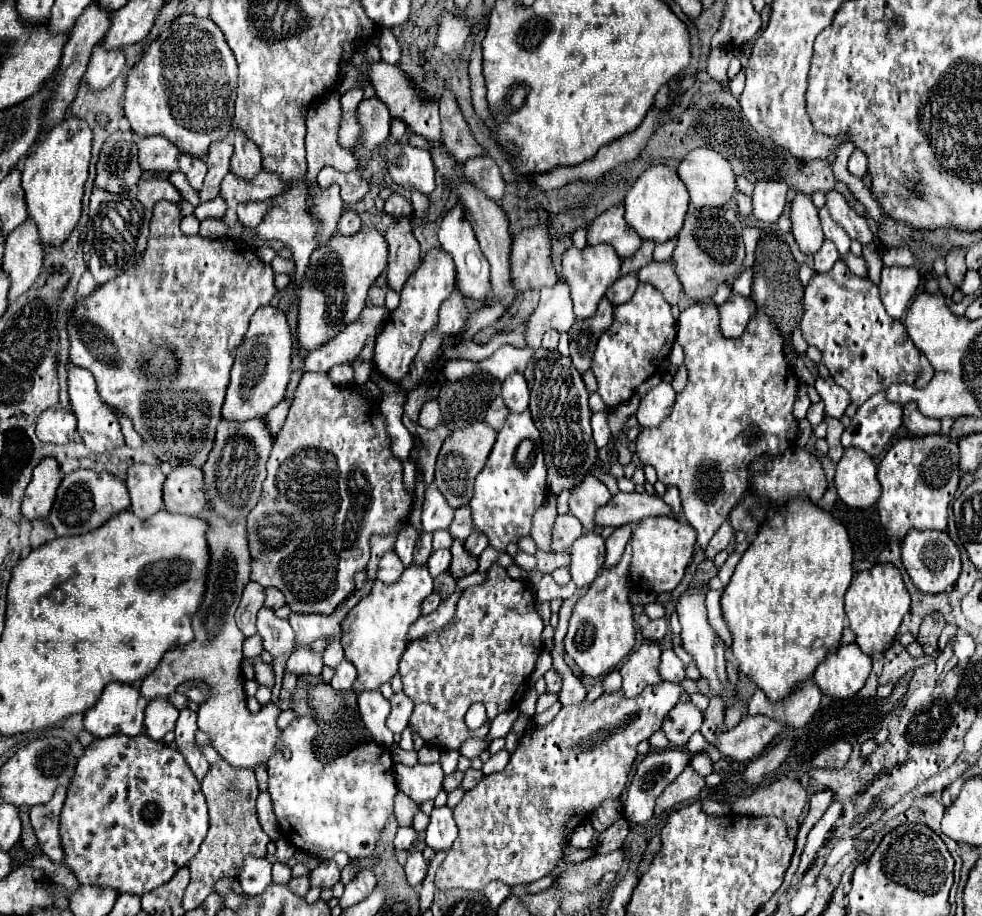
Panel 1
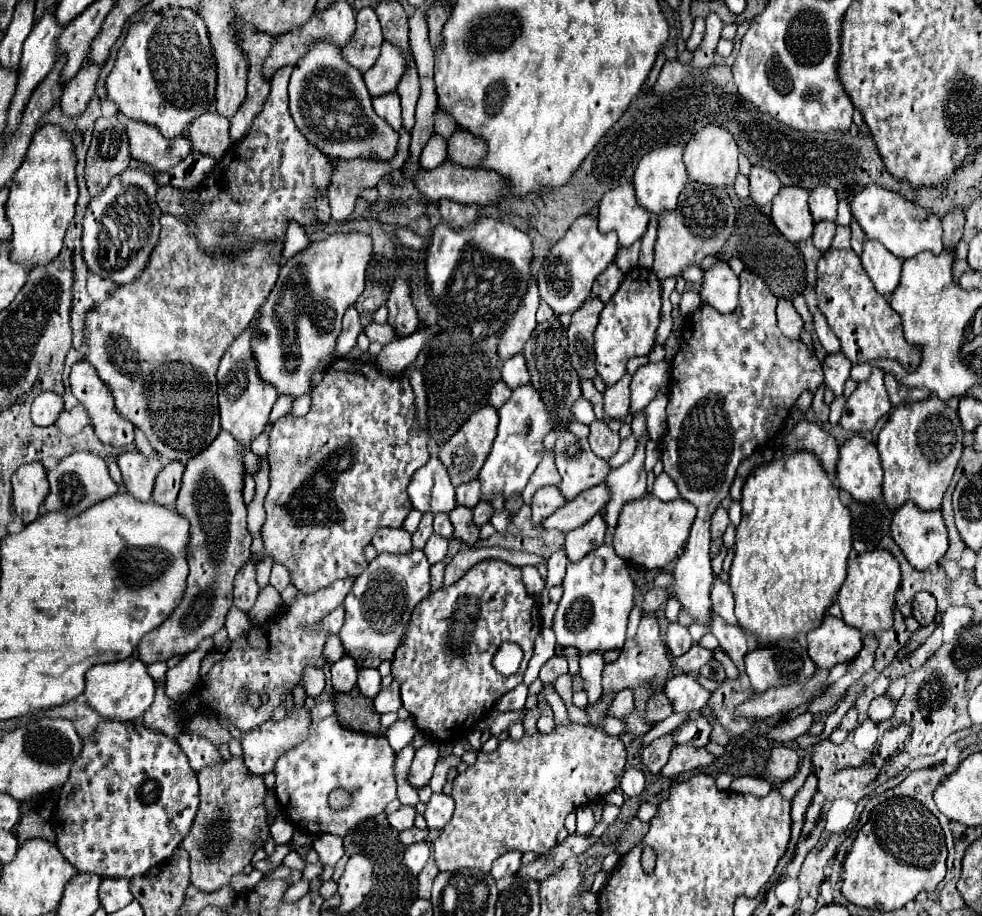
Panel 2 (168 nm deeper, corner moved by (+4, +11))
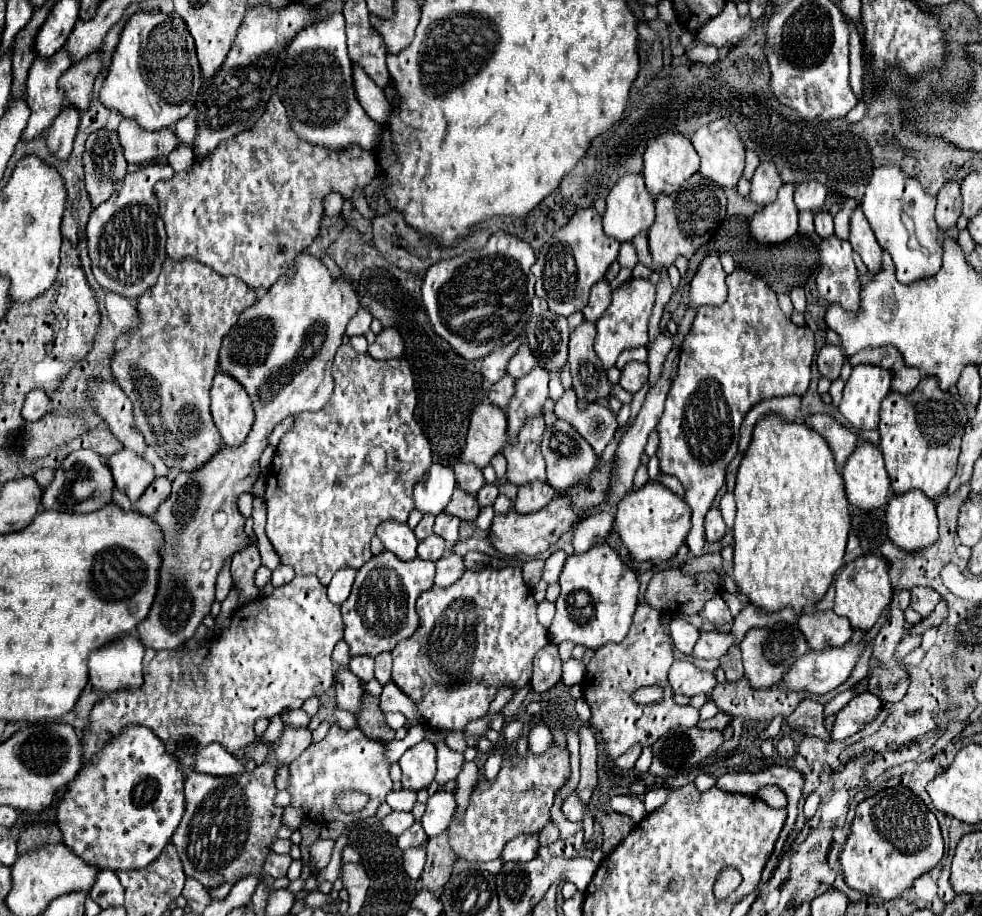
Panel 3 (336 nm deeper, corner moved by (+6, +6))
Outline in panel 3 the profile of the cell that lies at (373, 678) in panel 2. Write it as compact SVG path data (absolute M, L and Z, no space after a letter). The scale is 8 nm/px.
M350 658L350 670L366 684L374 678L374 660L370 660L370 658Z

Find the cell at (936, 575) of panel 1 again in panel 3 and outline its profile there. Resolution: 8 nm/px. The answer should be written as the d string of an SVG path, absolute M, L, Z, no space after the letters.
M920 490L892 496L886 508L888 538L904 552L918 552L938 540L936 506Z

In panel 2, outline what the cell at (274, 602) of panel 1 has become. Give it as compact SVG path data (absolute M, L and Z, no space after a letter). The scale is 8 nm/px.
M274 565L272 567L272 575L270 575L270 585L276 591L284 591L290 585L290 573L284 565Z

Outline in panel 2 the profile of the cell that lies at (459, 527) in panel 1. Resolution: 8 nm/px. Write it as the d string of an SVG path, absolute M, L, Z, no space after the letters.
M472 479L472 481L456 487L456 503L472 509L472 507L476 507L478 501L480 501L480 481L478 479Z

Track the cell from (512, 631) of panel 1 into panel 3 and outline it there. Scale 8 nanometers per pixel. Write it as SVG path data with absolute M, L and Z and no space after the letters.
M520 568L466 570L452 586L426 590L416 602L416 612L420 616L418 630L392 650L392 682L414 700L420 720L430 730L464 732L468 722L486 716L500 686L524 688L530 682L532 660L550 642L546 628L536 620L536 600Z

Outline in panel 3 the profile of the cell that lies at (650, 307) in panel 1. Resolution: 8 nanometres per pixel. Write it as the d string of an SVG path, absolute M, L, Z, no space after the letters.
M632 278L612 292L612 304L596 322L596 344L594 344L594 350L602 360L606 372L616 364L616 358L624 350L648 344L648 320L652 316L654 300L656 300L656 288L650 280L644 278Z

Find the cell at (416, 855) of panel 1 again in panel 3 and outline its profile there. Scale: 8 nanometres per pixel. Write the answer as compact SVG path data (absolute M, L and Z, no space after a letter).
M416 846L416 848L408 848L404 852L404 870L410 878L418 880L422 870L426 864L426 848L424 846Z

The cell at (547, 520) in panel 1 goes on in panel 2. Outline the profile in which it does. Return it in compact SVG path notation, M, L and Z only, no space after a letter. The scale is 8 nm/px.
M544 449L544 455L542 455L540 465L538 465L536 471L532 473L528 485L524 487L522 499L524 499L526 503L530 503L532 495L536 493L536 489L540 489L540 487L544 487L544 485L554 485L554 487L560 485L560 475L556 473L556 465L554 465L554 459L552 459L552 455L548 453L548 449Z

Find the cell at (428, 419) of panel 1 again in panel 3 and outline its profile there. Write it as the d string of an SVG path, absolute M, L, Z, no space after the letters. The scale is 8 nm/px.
M394 326L384 328L376 336L376 342L368 348L368 354L376 360L400 360L404 356L404 340L400 330Z

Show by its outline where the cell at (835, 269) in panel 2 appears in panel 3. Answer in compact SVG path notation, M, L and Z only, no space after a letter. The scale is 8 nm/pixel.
M832 236L822 242L816 292L826 306L838 304L850 312L858 310L862 284L852 254L852 246L846 240Z

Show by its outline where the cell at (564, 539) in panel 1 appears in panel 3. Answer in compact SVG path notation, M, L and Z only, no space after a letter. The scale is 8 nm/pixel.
M534 480L518 490L518 498L516 498L514 508L520 514L532 514L532 512L538 512L544 506L548 506L548 502L554 496L556 496L556 490L550 484Z

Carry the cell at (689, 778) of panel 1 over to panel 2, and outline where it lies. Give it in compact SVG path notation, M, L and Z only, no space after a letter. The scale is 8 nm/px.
M676 743L670 757L668 757L668 763L664 765L664 769L660 773L664 777L674 777L678 773L710 765L712 761L714 761L714 755L708 753L706 747L704 749L692 749L692 745Z

